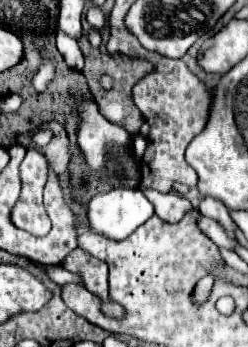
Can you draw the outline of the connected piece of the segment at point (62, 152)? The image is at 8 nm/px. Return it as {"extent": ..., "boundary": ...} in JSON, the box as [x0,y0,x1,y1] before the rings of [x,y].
{"extent":[38,122,70,174],"boundary":[[[52,122],[46,126],[50,132],[52,132],[52,140],[44,146],[44,148],[38,148],[40,154],[46,156],[48,160],[48,166],[58,174],[66,174],[68,170],[68,162],[70,162],[70,154],[68,154],[68,136],[66,136],[66,130],[62,124],[58,122]]]}

